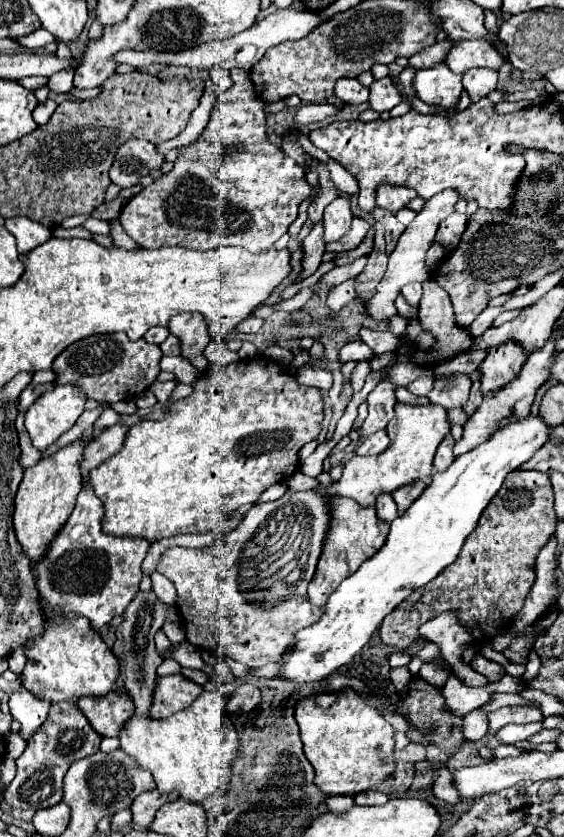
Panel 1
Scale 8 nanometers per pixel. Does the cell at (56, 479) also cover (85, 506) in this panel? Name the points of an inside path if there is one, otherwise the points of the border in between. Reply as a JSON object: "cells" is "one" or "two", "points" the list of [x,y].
{"cells":"two","points":[[34,563],[42,559],[48,548],[48,543],[51,543],[56,533],[72,514],[78,495],[82,491],[83,483],[86,480]]}

